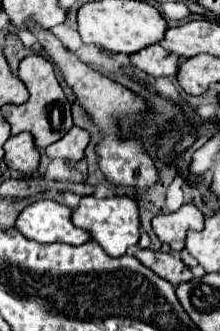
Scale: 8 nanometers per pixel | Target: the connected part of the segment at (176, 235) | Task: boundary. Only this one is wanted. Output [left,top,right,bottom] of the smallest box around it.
[152,205,204,251]

